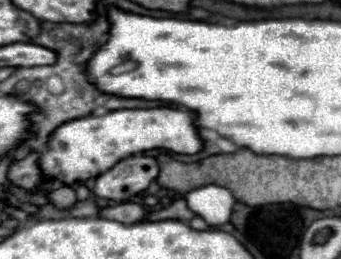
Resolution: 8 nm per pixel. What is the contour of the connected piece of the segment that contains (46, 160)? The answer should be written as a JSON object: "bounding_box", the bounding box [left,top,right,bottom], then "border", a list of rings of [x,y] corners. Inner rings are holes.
{"bounding_box":[38,107,202,185],"border":[[[152,107],[152,109],[118,109],[106,115],[80,117],[60,125],[48,139],[46,149],[38,157],[42,175],[56,179],[64,185],[82,183],[98,177],[114,167],[120,159],[150,149],[166,149],[172,153],[194,155],[202,149],[198,129],[194,125],[196,115],[178,107]]]}

